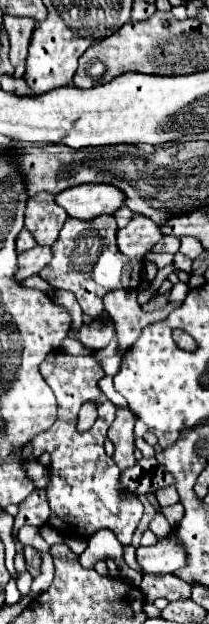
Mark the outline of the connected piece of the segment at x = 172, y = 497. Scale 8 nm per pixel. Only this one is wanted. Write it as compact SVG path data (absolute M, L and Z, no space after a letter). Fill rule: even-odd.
M164 486L162 490L164 490L164 496L158 496L158 494L156 494L160 506L170 506L170 504L176 504L176 502L180 500L180 498L178 498L178 492L176 492L174 486ZM160 498L164 498L164 500L160 500Z

